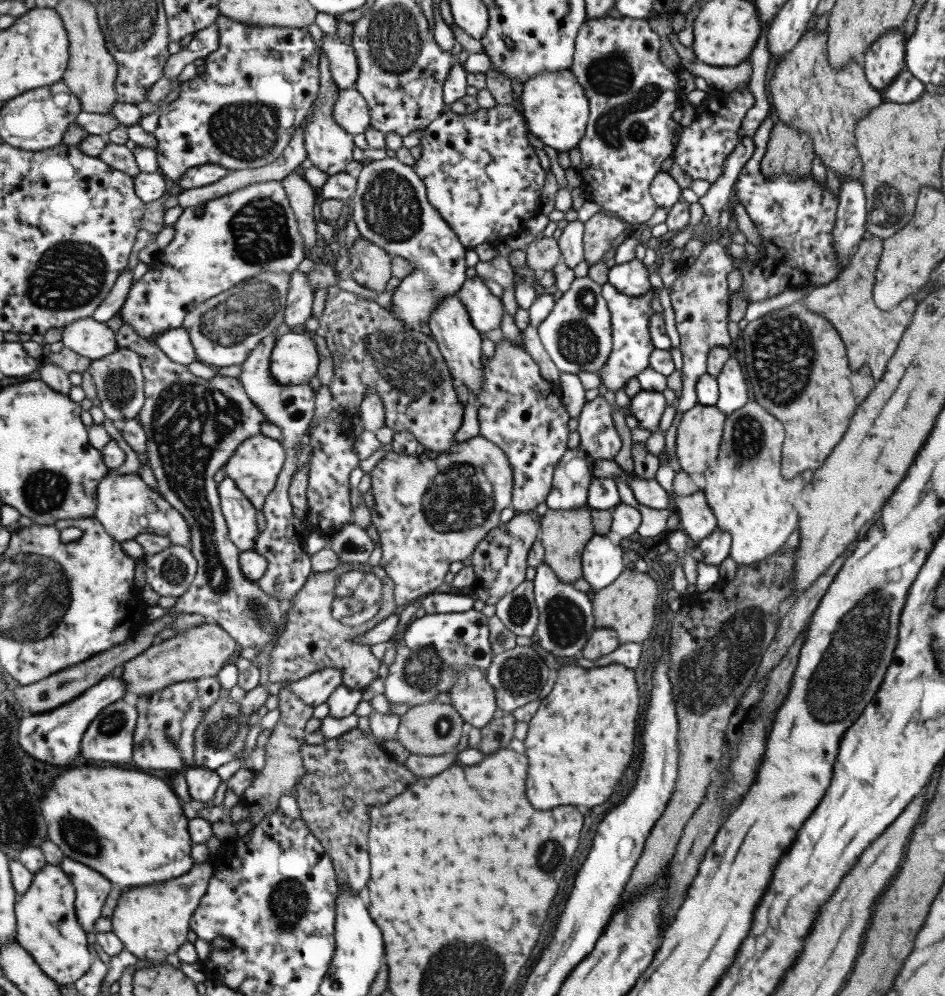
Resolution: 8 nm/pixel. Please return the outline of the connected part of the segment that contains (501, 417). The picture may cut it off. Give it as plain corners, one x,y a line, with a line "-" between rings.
502,336
498,343
494,343
493,356
488,358
487,362
488,365
485,366
487,384
478,401
479,434
500,448
510,464
512,476
510,507
514,511
528,513
548,496
554,466
567,450
567,421
570,416
563,405
559,408
559,400
547,400
547,396
551,394
552,384
539,376
537,364
529,358
529,354
523,348
523,340
516,345

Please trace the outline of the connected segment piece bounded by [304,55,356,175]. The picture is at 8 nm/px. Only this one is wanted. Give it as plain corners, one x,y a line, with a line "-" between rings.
325,55
320,62
321,84
320,93
314,102
314,113
312,119
305,125
304,143
308,152
308,159
313,162
315,167
319,167
323,172
336,175
347,168
347,164
354,160
355,142
353,134
336,121
333,116
340,89
332,77
329,59

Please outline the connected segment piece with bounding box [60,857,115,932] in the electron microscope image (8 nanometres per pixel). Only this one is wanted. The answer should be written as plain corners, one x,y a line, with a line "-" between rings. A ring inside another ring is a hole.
64,857
60,867
76,886
76,907
81,926
85,932
94,932
95,922
102,916
108,896
114,890
115,883
107,879
97,870

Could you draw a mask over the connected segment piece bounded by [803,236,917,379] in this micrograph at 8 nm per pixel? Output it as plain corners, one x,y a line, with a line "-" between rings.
871,237
861,239
857,250
853,251
847,266
832,282
810,290
803,297
805,308
819,314
837,331
845,346
848,365
852,371
865,365
871,368
871,376
881,379
887,361
898,347
901,335
912,321
917,303
911,296
900,300
891,310
881,312
872,299
874,275
881,255
882,239

